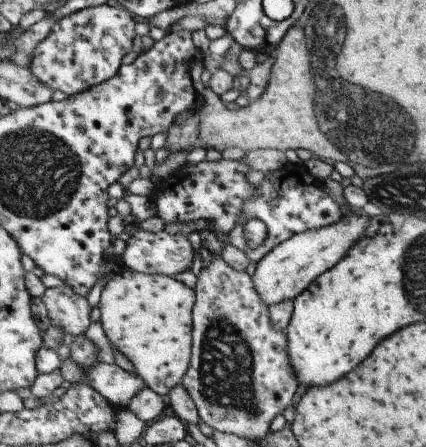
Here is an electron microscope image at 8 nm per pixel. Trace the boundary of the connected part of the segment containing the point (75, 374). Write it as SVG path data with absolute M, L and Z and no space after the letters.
M71 355L63 361L59 372L66 379L66 384L89 384L118 408L127 408L128 401L147 386L146 381L137 373L131 374L119 365L97 362L92 366L84 366L76 362Z

